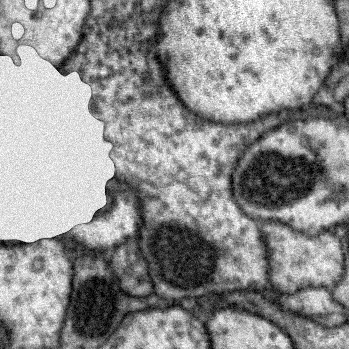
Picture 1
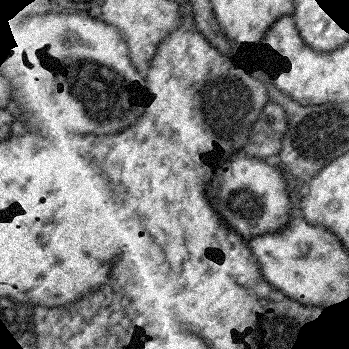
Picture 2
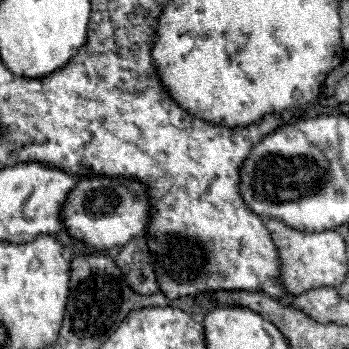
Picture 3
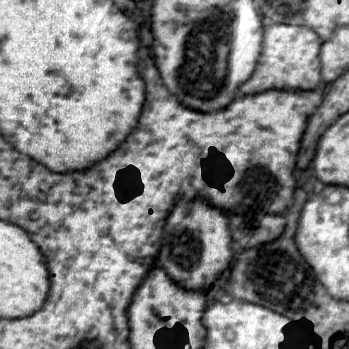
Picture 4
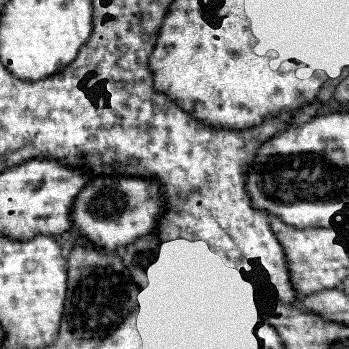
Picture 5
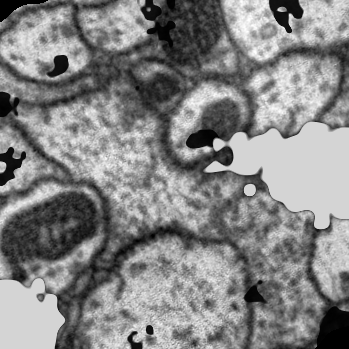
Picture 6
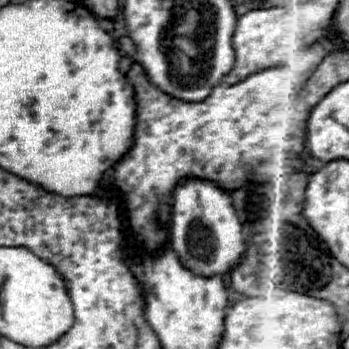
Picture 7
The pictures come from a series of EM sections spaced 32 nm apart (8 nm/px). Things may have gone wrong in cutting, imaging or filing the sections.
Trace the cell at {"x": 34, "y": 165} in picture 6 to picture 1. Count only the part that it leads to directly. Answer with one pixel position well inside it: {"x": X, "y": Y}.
{"x": 296, "y": 261}

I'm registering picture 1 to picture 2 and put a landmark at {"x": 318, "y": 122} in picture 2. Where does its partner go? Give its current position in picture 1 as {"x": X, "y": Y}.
{"x": 106, "y": 312}

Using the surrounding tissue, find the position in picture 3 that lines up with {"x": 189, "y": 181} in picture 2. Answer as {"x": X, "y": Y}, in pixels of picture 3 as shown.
{"x": 155, "y": 178}

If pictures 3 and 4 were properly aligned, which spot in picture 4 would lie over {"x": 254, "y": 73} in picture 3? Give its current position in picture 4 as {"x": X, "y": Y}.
{"x": 94, "y": 74}

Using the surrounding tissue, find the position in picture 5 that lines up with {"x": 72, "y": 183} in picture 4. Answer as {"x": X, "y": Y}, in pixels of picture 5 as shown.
{"x": 143, "y": 77}

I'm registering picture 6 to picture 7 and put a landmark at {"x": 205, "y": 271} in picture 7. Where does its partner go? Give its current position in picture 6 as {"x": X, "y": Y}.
{"x": 240, "y": 102}

